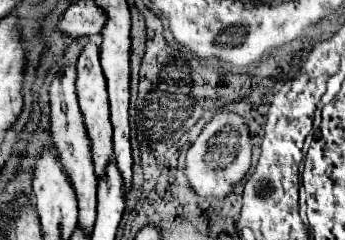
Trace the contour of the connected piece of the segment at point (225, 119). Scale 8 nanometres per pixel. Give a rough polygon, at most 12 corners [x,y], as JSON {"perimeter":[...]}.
{"perimeter":[[219,111],[187,153],[201,197],[225,197],[251,167],[247,121]]}

